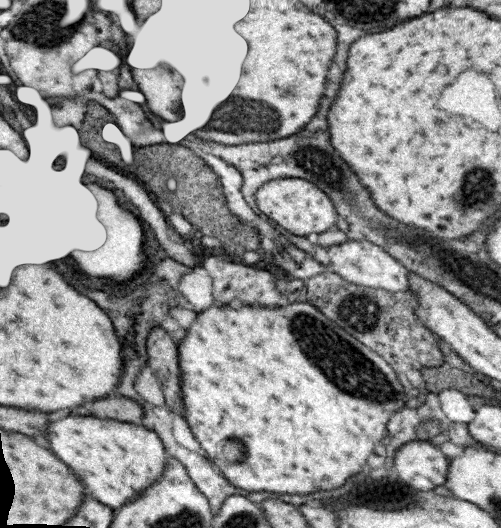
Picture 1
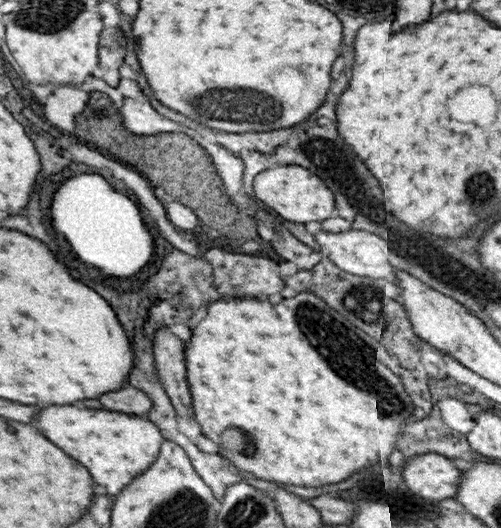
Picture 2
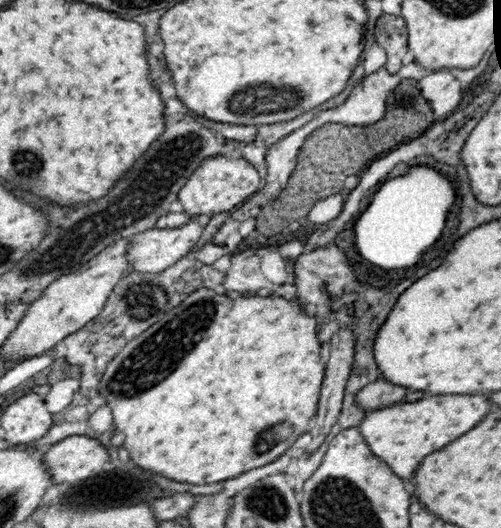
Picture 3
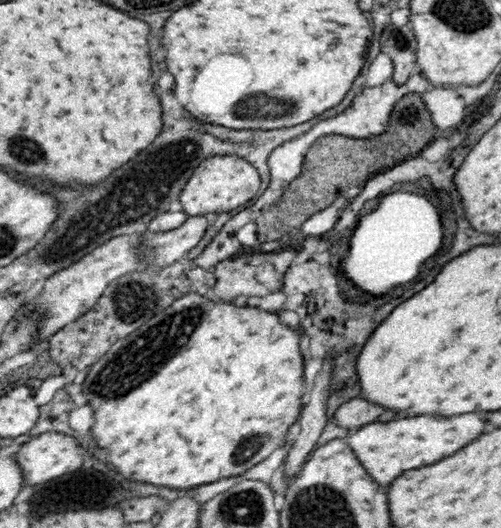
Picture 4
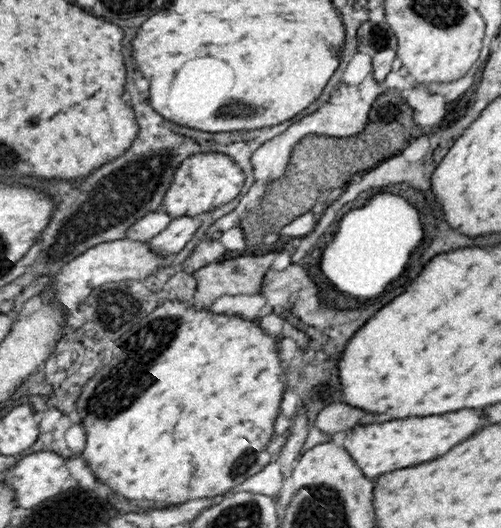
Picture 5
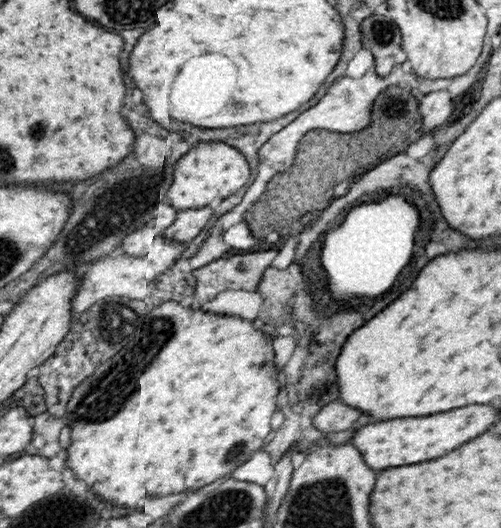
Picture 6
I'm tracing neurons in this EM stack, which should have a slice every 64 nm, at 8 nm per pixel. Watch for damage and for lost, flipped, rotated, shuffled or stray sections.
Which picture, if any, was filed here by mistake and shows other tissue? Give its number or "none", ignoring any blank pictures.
none

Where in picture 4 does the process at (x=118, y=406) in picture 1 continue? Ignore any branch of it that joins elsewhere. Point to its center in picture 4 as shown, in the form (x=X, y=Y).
(x=356, y=413)

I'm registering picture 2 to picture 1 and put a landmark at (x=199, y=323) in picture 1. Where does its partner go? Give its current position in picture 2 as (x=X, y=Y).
(x=199, y=313)

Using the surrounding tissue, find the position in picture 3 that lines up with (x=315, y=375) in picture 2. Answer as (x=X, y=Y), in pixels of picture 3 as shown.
(x=201, y=371)

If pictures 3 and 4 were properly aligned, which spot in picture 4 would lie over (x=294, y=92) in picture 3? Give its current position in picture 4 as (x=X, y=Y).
(x=300, y=102)

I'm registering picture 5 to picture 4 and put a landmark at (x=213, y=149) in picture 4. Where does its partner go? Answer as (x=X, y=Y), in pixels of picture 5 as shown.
(x=196, y=153)

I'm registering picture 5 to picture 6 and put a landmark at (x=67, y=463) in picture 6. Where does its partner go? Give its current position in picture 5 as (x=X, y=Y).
(x=72, y=461)

